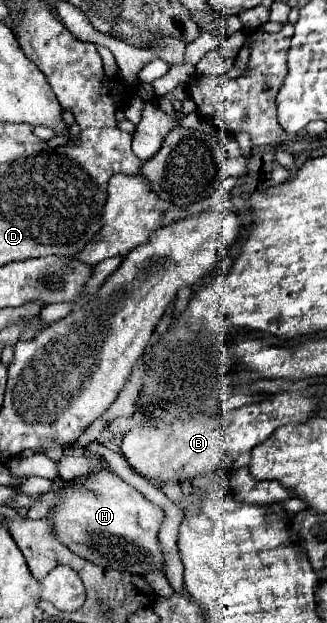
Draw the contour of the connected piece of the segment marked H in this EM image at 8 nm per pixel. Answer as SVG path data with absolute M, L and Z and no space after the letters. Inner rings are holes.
M110 470L88 472L74 480L52 480L52 490L40 494L28 508L28 518L42 520L50 516L56 538L80 558L102 568L144 574L152 566L162 568L162 550L158 530L164 522L164 510L146 500L136 488L128 486Z

